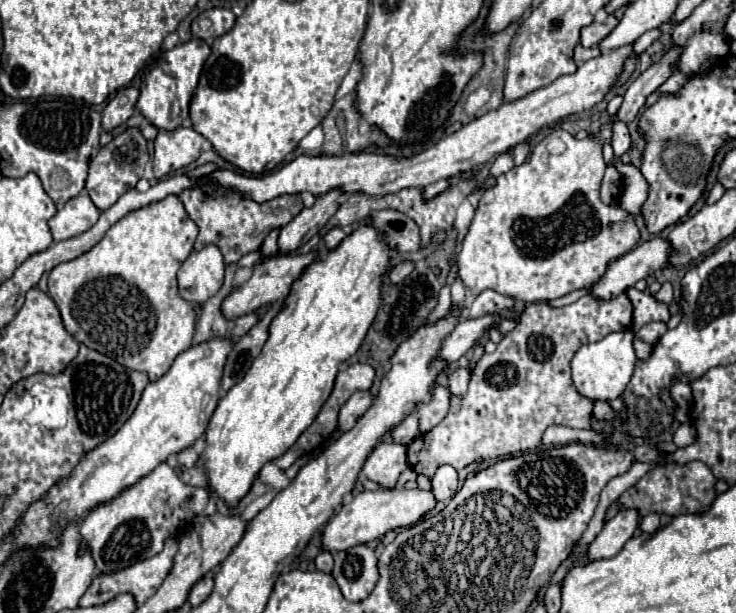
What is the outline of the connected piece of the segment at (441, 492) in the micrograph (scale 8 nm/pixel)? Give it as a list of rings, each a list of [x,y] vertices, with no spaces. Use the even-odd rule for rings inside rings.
[[[441,465],[431,479],[431,485],[433,485],[433,493],[435,493],[437,501],[451,499],[459,489],[457,469],[451,467],[451,465]]]

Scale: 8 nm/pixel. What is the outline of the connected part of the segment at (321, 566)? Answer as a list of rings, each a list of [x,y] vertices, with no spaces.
[[[321,551],[321,553],[317,555],[317,559],[315,559],[315,565],[317,565],[319,571],[331,573],[331,569],[333,569],[333,555],[331,555],[329,551]]]

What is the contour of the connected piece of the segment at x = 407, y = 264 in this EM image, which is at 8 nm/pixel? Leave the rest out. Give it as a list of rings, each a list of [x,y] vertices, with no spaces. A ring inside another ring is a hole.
[[[403,261],[403,263],[395,265],[395,267],[387,273],[387,279],[389,279],[391,285],[397,285],[397,283],[401,283],[411,271],[413,271],[413,263],[411,263],[411,261]]]

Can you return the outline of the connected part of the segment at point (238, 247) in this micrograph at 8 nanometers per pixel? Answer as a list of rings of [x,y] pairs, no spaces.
[[[201,183],[189,191],[183,191],[181,201],[183,201],[189,217],[199,227],[195,251],[201,251],[205,245],[213,243],[221,249],[225,263],[237,263],[243,255],[247,255],[255,249],[261,249],[263,239],[273,229],[287,225],[303,209],[303,201],[299,195],[281,195],[277,199],[271,199],[271,203],[259,205],[251,199],[239,197],[235,191],[227,191],[227,189],[211,185],[211,183]]]

